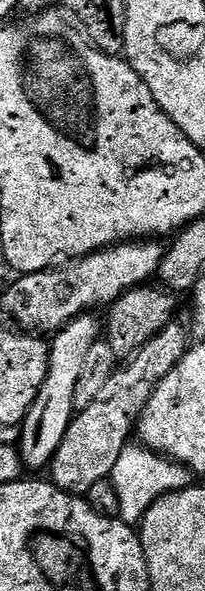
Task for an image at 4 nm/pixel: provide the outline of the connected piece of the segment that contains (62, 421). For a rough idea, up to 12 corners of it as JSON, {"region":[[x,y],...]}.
{"region":[[90,313],[49,340],[48,377],[20,424],[27,472],[45,472],[76,414]]}

